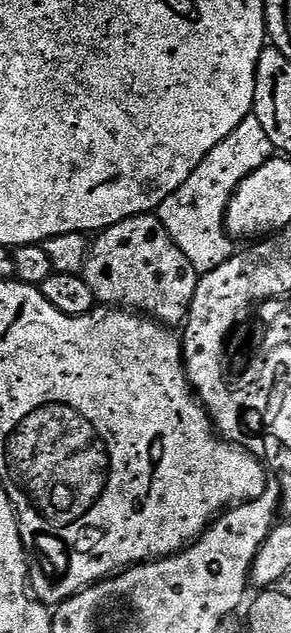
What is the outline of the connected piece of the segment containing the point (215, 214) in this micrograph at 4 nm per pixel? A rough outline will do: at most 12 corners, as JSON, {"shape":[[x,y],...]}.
{"shape":[[249,116],[158,217],[197,275],[234,253],[228,206],[274,156]]}

